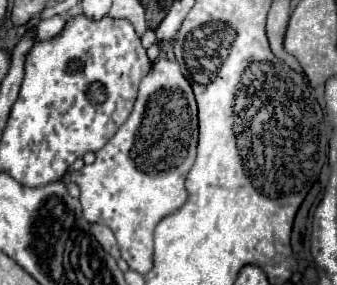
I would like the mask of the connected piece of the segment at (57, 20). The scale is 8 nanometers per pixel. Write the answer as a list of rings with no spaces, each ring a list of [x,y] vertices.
[[[53,16],[49,20],[41,20],[39,28],[37,28],[37,38],[39,40],[51,40],[53,36],[57,36],[65,26],[65,18],[63,16]]]

